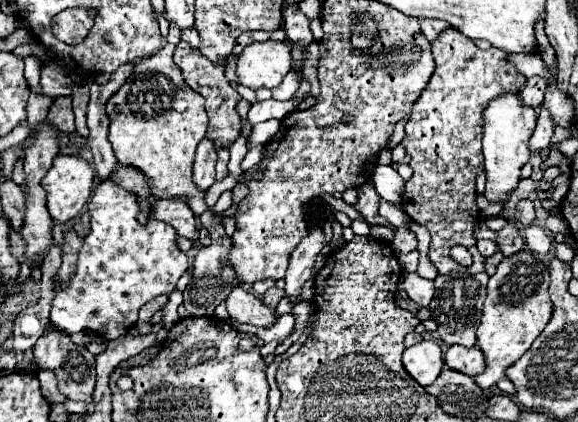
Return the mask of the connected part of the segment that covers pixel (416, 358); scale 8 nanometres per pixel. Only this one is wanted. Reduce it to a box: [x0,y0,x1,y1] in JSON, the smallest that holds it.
[403,341,443,387]

